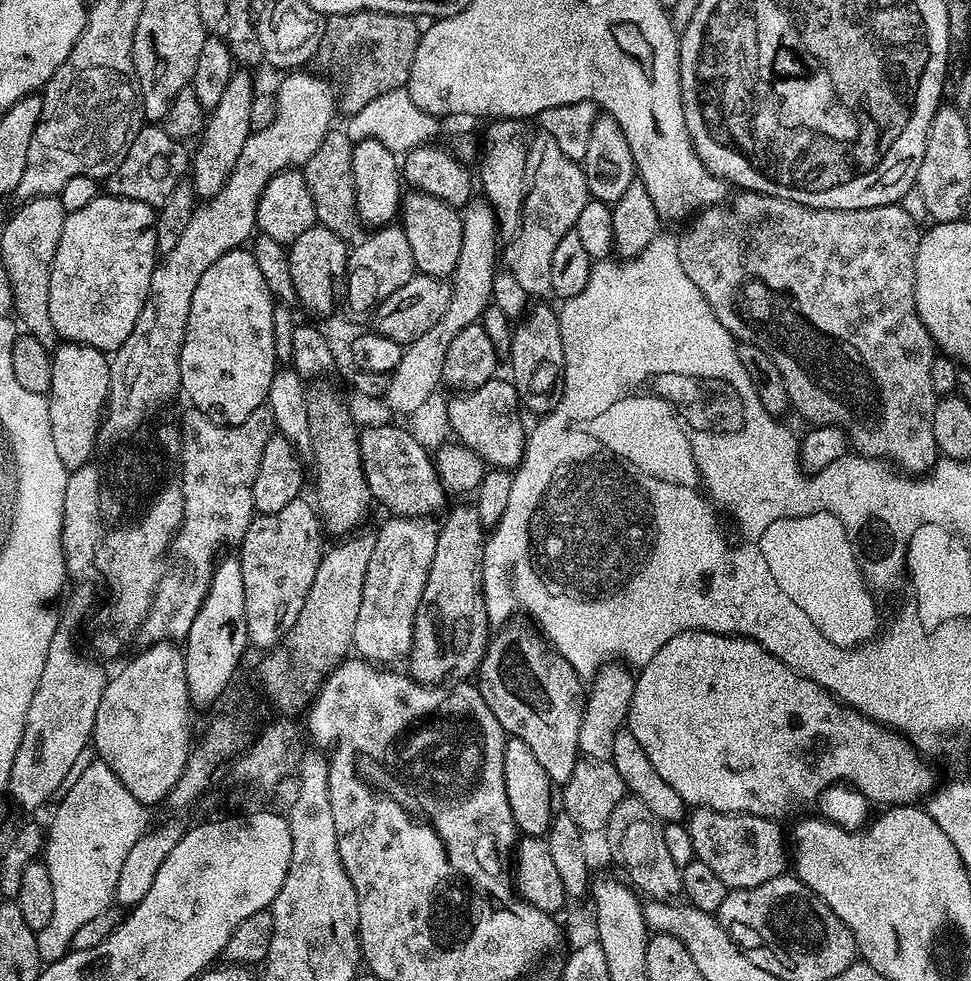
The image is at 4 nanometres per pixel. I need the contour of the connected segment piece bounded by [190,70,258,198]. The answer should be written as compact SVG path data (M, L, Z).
M248 70L233 71L226 90L222 90L222 99L207 117L204 131L198 137L200 149L190 156L190 183L197 197L207 198L222 190L226 178L230 178L234 170L234 162L238 162L238 154L242 154L242 146L246 146L246 138L253 133L251 106L258 88L252 85L252 75Z

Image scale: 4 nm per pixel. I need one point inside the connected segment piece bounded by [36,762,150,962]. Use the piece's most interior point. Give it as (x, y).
(97, 822)

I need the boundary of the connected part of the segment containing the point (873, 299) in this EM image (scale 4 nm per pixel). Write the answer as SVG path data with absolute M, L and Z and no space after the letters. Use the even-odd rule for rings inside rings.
M742 190L736 195L738 196L733 195L727 202L711 204L710 207L695 213L690 220L692 225L684 233L679 233L676 242L678 262L682 262L686 278L690 278L690 282L694 282L698 290L702 290L710 310L714 310L718 322L726 326L733 338L742 344L758 346L766 350L766 354L770 354L770 362L778 366L778 374L782 374L782 382L786 382L789 405L794 412L796 408L802 419L809 420L809 425L825 424L841 428L848 438L849 445L865 458L883 458L908 474L927 473L938 459L932 425L938 397L934 385L930 383L930 366L938 354L938 349L932 343L932 336L926 330L918 314L918 306L914 302L914 262L922 235L915 220L910 218L899 204L862 210L830 210L811 208L777 196L763 196L761 192Z

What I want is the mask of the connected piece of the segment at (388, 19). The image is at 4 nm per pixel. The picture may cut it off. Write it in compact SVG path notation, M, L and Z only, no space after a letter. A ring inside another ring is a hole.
M351 12L327 17L322 48L325 53L328 51L329 58L338 67L344 68L344 89L341 87L338 92L338 108L341 113L351 114L362 110L362 106L378 98L378 94L386 94L390 90L407 85L410 66L414 62L414 54L420 41L421 29L416 28L416 24L417 21L413 17L385 12Z

